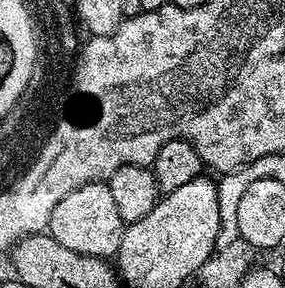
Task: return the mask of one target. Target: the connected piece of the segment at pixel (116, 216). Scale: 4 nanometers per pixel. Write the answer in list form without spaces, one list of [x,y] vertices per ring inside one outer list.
[[[101,181],[85,183],[77,187],[77,191],[69,191],[69,195],[65,195],[65,199],[61,199],[61,203],[51,209],[51,237],[57,239],[57,243],[69,247],[69,251],[77,251],[81,255],[114,258],[121,247],[124,228],[121,214],[113,204],[113,195]]]

